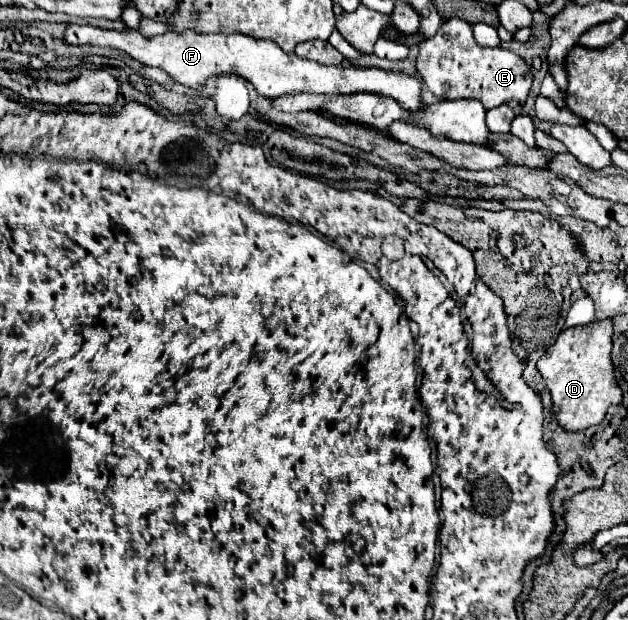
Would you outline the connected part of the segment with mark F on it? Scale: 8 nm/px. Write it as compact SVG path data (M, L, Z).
M67 24L63 40L73 46L91 44L91 46L109 46L129 54L133 60L145 66L159 66L177 82L201 90L205 82L213 76L235 74L253 84L253 88L265 98L277 98L291 92L311 92L311 94L353 94L353 92L377 92L381 96L395 98L405 108L419 108L421 80L419 76L409 76L397 70L381 70L381 68L341 68L341 66L321 66L317 62L301 60L295 54L285 54L271 40L253 40L241 34L199 34L195 30L165 32L161 36L145 38L137 30L101 30L95 26Z

